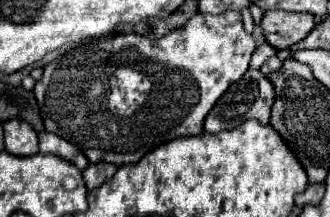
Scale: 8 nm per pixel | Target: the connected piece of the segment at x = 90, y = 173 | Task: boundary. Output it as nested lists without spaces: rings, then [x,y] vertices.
[[[90,163],[88,165],[88,169],[84,169],[82,171],[82,175],[84,175],[84,183],[86,183],[86,189],[88,191],[92,191],[92,189],[96,189],[96,187],[100,187],[102,183],[106,183],[108,179],[112,179],[112,175],[116,173],[116,165],[112,165],[112,163]]]

